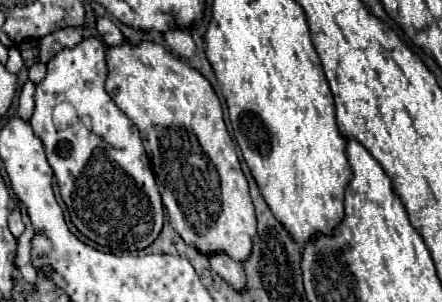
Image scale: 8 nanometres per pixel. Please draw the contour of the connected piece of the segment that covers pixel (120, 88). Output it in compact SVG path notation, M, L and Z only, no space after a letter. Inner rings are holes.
M142 42L138 46L132 46L132 44L122 44L122 46L114 46L114 48L108 48L108 80L106 80L106 92L112 96L112 100L116 102L116 106L136 124L136 128L140 130L140 136L142 136L142 142L144 142L144 148L146 152L150 154L150 160L152 160L152 168L154 168L154 174L156 174L156 180L158 180L158 188L162 192L162 202L164 206L168 208L168 220L172 224L172 228L182 236L182 240L190 246L194 246L200 254L228 254L232 260L236 262L244 262L250 252L252 252L252 240L256 236L256 216L254 216L254 206L252 206L252 200L250 200L250 190L248 190L248 182L246 182L246 176L240 168L240 162L238 162L238 154L236 154L236 146L226 130L226 124L224 124L224 112L222 112L222 104L214 92L214 88L210 86L210 82L194 68L190 68L184 60L172 56L164 46L160 44L152 44L152 42Z

